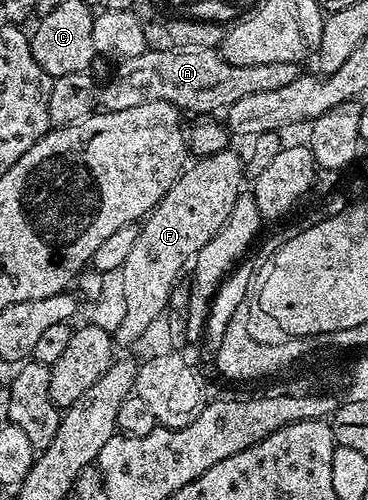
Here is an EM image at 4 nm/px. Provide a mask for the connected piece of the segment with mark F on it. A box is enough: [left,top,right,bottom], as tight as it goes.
[117,149,245,345]

